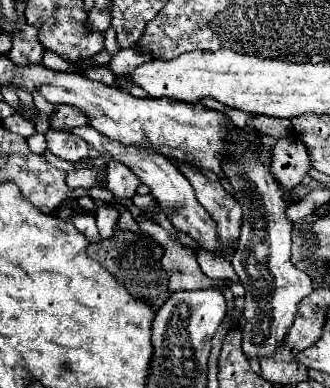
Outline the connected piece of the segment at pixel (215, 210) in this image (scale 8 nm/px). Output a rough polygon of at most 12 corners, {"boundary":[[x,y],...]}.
{"boundary":[[179,166],[223,242],[241,236],[241,206],[219,182]]}

